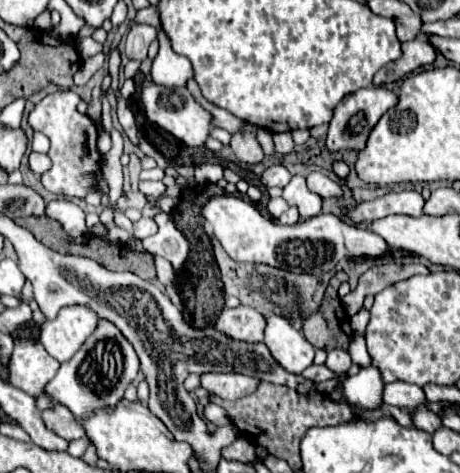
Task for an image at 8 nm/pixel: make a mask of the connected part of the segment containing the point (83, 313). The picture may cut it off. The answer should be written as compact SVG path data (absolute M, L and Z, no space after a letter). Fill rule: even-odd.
M83 305L63 307L55 321L41 327L41 343L45 351L59 363L69 361L85 339L97 329L97 317Z

